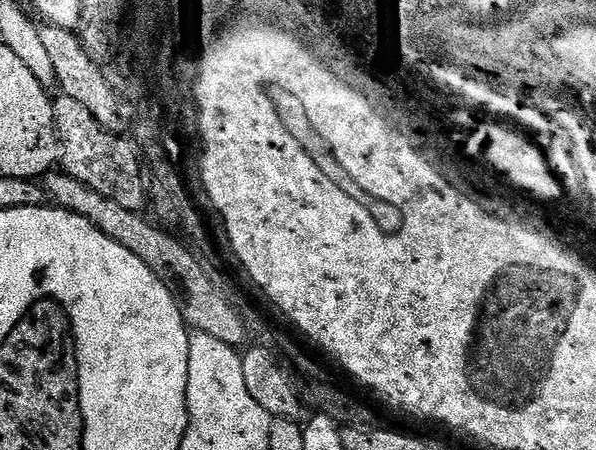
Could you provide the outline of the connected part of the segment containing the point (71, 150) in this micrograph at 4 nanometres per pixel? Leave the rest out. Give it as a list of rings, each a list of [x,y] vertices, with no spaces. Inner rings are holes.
[[[65,96],[53,99],[54,127],[60,143],[60,166],[68,176],[72,176],[86,184],[92,192],[100,192],[100,196],[108,196],[108,200],[116,200],[116,204],[124,204],[124,208],[141,211],[142,205],[148,202],[148,186],[142,179],[142,166],[138,163],[140,154],[131,143],[118,138],[117,133],[105,130],[92,112],[80,104],[80,100],[72,100]]]

